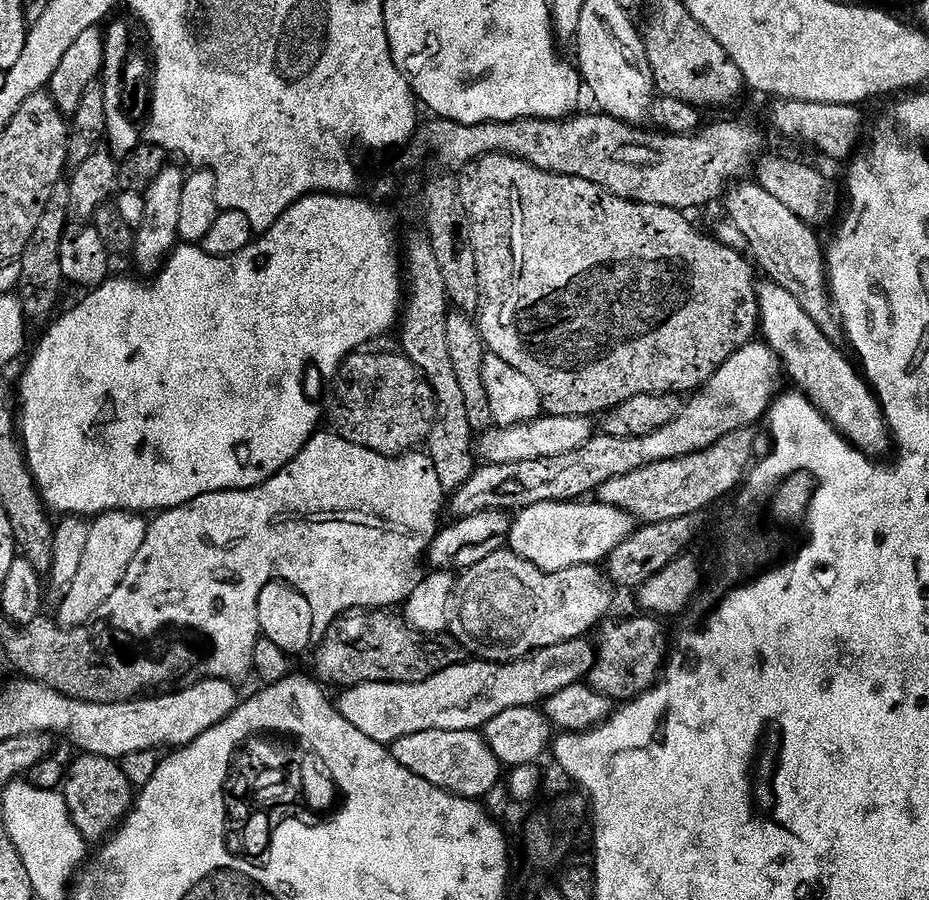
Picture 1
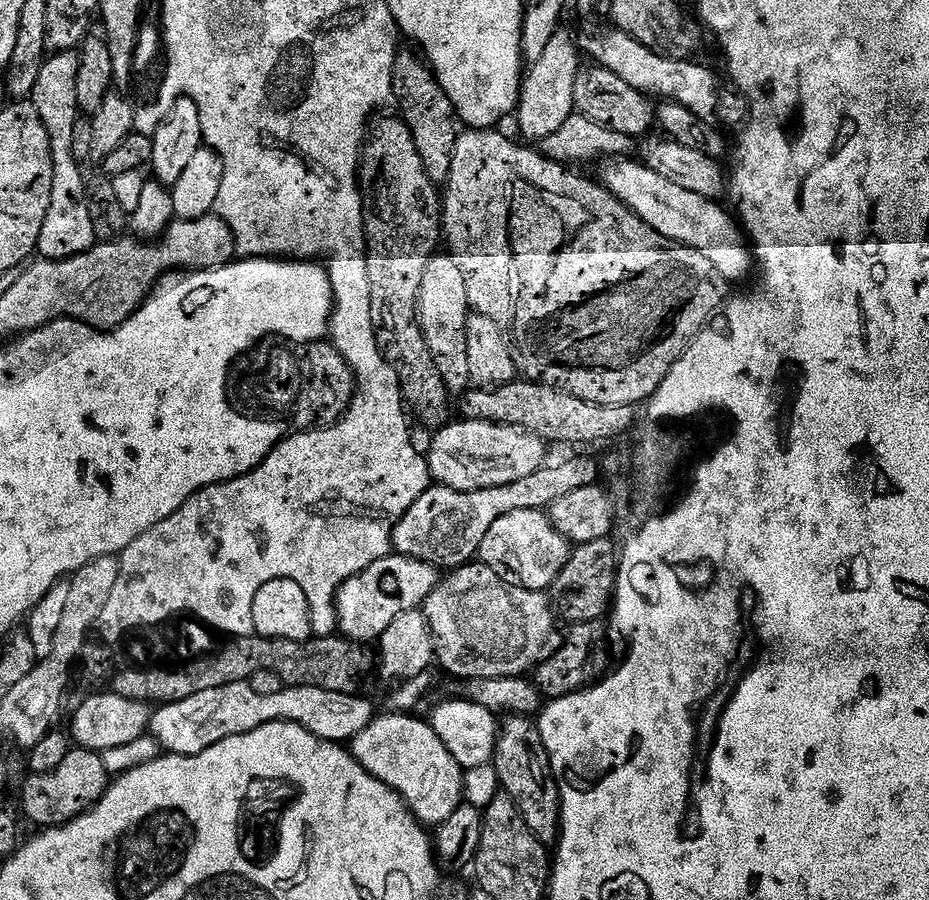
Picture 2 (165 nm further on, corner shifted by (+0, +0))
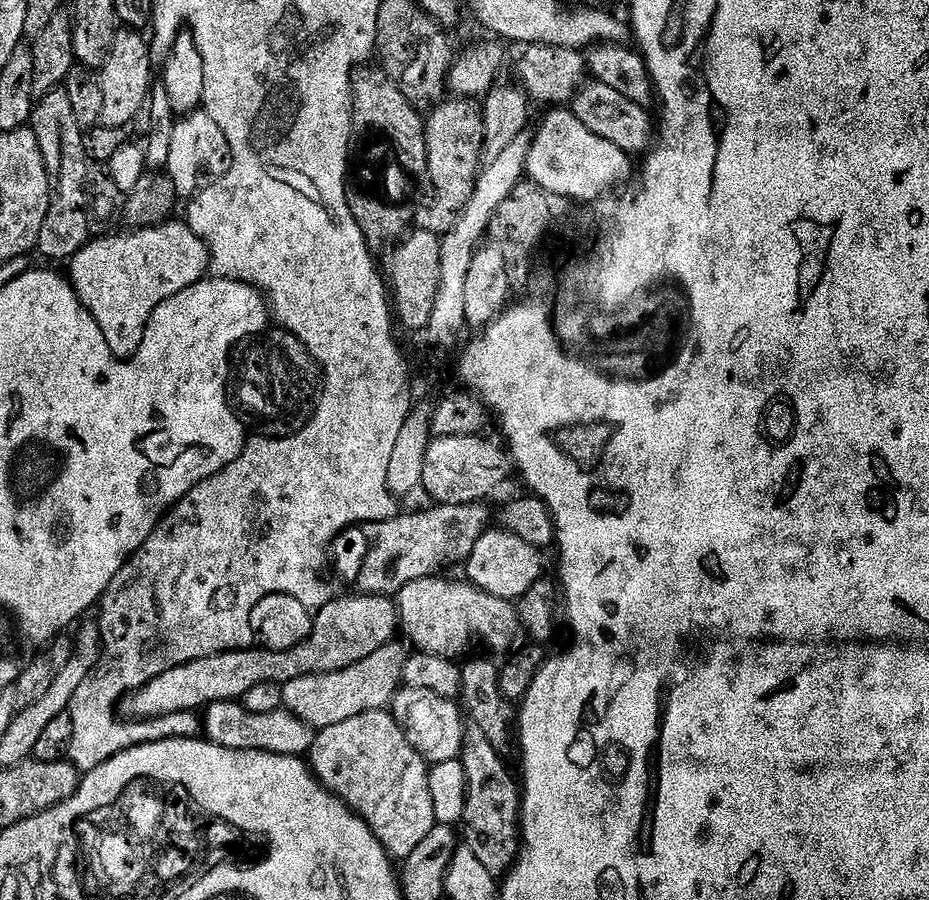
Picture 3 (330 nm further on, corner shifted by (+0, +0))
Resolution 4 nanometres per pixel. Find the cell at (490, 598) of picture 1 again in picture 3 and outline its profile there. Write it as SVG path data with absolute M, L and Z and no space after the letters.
M427 576L418 582L410 582L395 597L394 603L398 613L399 627L412 639L412 648L421 652L429 652L435 656L447 656L460 658L460 655L477 640L488 648L500 652L503 648L511 649L512 631L517 631L517 609L509 601L502 598L494 598L490 594L474 587L471 582L459 584L456 580L440 580L436 576Z

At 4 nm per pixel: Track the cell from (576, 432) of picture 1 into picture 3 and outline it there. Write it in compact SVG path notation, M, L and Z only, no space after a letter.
M483 435L463 436L462 438L436 438L431 441L425 454L425 466L422 467L422 488L433 496L436 504L475 504L483 501L510 472L510 456L503 447L495 448Z

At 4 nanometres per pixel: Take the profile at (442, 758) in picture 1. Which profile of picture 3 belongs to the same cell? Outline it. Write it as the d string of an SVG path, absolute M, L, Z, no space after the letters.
M391 711L358 714L354 718L346 718L346 722L338 722L338 726L319 729L311 752L314 754L314 762L310 767L318 768L318 774L322 774L320 780L328 782L328 791L333 792L343 804L347 804L372 827L372 833L378 838L378 842L382 842L389 857L403 862L417 849L417 845L421 845L422 838L437 824L434 798L430 798L428 782L430 765L420 757L418 750L414 750L414 746L410 746L406 734Z

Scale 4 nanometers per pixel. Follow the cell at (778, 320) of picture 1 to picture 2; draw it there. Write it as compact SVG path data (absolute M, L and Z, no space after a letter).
M620 158L605 164L608 165L605 166L604 173L598 176L599 183L634 214L638 214L638 218L642 218L646 226L658 230L658 234L675 240L677 244L698 250L698 254L706 254L706 258L710 258L714 265L714 270L718 270L718 274L722 274L729 282L744 280L748 271L753 271L754 253L746 243L745 233L733 217L732 221L716 205L719 203L715 199L694 194L675 182L666 182L662 174L654 174L654 170L650 170L647 164L636 158Z

